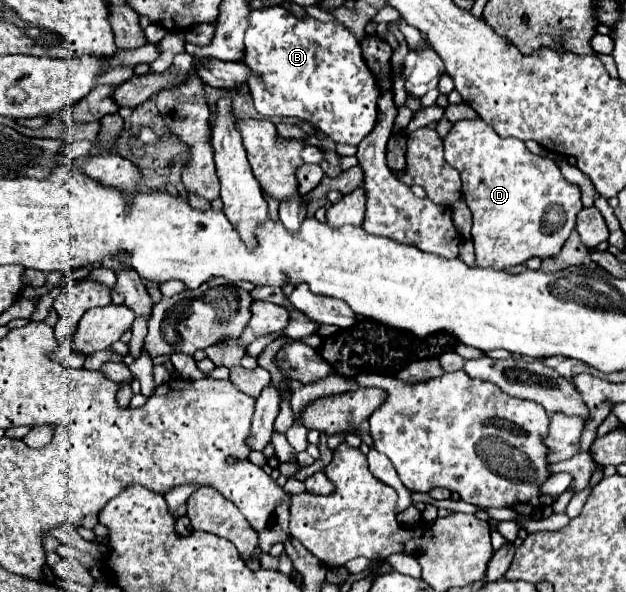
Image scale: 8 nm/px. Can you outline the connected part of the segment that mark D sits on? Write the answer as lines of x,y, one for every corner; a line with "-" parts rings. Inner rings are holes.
482,119
458,121
444,139
446,161
460,171
462,195
472,211
476,265
508,269
530,257
554,257
582,211
580,191
570,185
552,159
538,157
520,139
500,139

